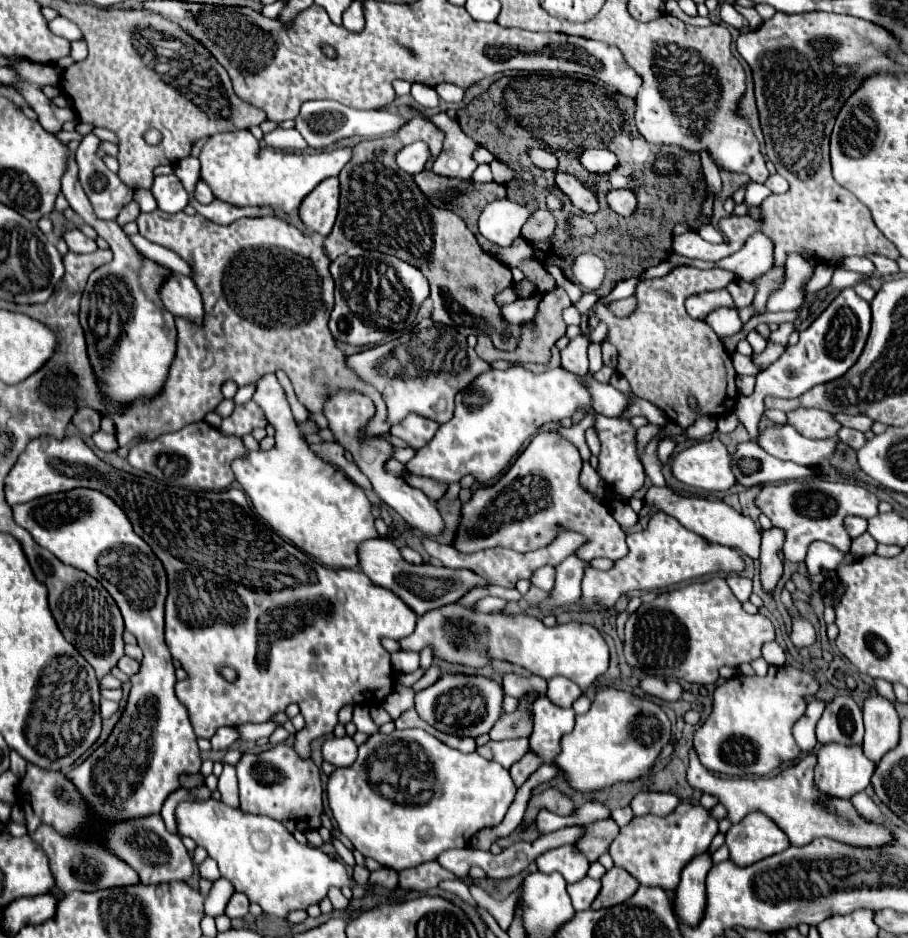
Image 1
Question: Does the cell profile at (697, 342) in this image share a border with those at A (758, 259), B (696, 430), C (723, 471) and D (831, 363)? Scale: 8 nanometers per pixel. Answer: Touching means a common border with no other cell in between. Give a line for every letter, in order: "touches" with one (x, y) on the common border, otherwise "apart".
A: touches (729, 270)
B: touches (698, 418)
C: apart
D: touches (735, 403)

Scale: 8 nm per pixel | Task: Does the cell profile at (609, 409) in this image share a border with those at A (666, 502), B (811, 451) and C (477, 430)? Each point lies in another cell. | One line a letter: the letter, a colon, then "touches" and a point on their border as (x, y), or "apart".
A: apart
B: apart
C: touches (587, 391)

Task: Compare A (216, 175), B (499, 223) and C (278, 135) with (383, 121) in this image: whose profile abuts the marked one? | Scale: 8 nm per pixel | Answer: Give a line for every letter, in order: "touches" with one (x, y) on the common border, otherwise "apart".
A: touches (323, 149)
B: apart
C: touches (303, 138)

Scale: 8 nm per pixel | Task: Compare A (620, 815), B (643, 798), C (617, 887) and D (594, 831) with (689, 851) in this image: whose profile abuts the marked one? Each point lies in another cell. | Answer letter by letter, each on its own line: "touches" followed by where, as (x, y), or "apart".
A: touches (628, 823)
B: touches (658, 815)
C: touches (629, 873)
D: touches (612, 839)

